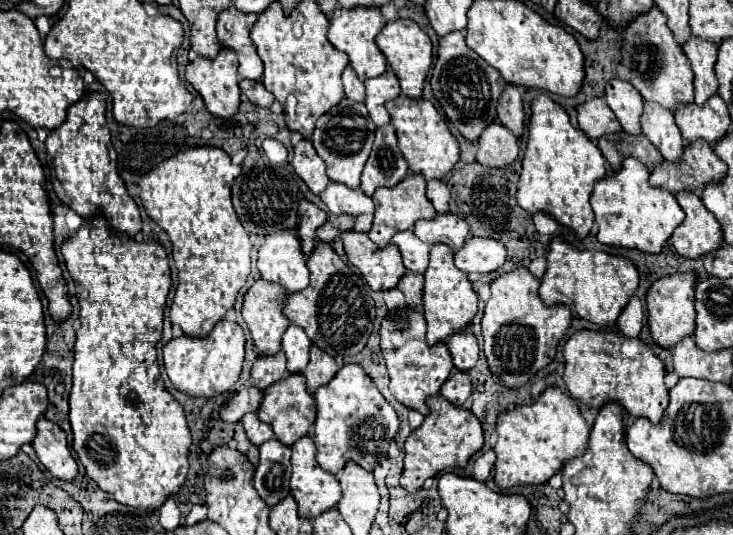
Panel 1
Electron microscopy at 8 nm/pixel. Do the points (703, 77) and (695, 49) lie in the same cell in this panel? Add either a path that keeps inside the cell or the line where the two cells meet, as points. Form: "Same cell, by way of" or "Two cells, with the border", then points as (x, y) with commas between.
Same cell, by way of (699, 70)

